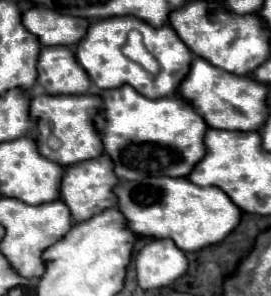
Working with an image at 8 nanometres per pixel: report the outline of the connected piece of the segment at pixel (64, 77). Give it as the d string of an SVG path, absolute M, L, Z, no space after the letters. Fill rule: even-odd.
M45 46L39 54L39 84L47 94L85 94L91 78L69 46Z

